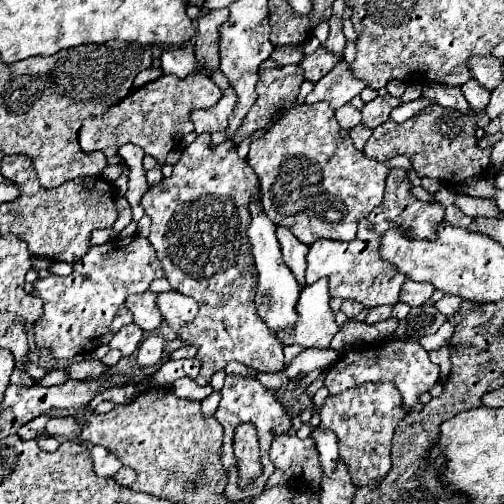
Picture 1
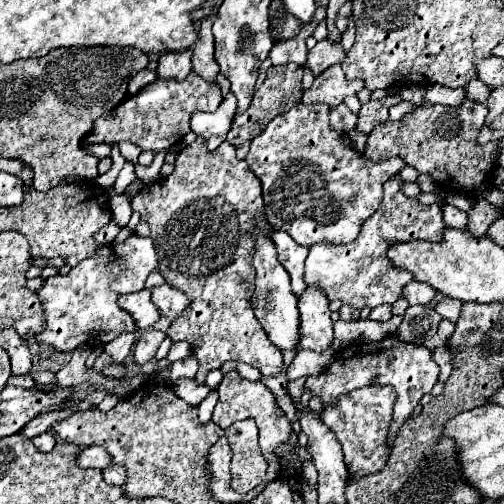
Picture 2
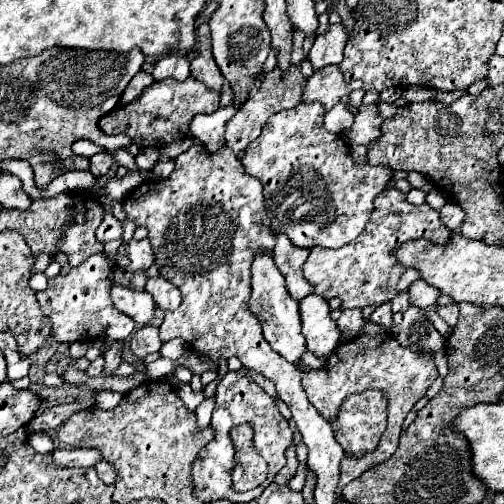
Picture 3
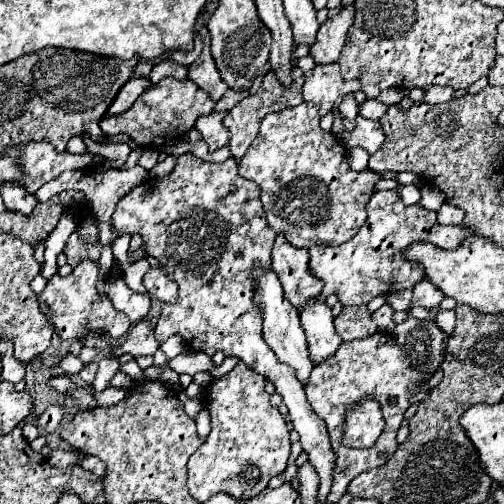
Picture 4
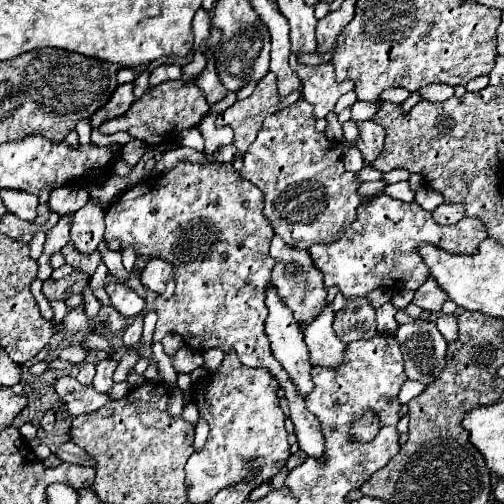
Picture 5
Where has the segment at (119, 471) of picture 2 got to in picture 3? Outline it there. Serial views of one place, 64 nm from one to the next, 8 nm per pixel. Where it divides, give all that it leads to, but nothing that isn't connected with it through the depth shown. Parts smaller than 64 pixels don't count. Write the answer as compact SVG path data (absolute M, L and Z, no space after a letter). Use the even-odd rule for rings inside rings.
M102 460L102 462L98 462L94 468L96 468L98 476L100 476L100 478L102 478L106 484L112 484L112 482L116 482L116 472L114 472L114 466L112 466L110 462Z

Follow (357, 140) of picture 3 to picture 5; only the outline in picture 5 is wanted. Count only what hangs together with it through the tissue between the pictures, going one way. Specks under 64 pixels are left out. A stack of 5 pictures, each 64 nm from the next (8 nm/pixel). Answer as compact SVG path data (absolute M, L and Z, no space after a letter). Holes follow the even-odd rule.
M371 120L358 122L358 142L350 144L344 140L346 146L356 146L366 164L372 164L372 160L376 160L376 156L383 150L385 140L385 130Z

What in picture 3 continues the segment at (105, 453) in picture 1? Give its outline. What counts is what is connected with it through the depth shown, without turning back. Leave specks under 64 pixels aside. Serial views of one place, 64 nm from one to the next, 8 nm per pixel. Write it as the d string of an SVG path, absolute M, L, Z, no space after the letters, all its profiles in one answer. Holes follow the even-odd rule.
M66 448L66 450L54 450L52 456L56 458L58 464L64 466L94 466L102 462L102 454L96 448Z

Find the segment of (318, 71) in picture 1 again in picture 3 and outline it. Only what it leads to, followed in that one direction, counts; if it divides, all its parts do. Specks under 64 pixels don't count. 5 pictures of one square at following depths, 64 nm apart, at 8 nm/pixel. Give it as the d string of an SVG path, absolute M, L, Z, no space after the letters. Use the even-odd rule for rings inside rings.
M330 24L326 34L316 36L316 42L314 42L312 50L308 52L308 62L312 64L314 72L324 68L324 66L330 66L330 64L340 64L344 46L346 46L344 26Z

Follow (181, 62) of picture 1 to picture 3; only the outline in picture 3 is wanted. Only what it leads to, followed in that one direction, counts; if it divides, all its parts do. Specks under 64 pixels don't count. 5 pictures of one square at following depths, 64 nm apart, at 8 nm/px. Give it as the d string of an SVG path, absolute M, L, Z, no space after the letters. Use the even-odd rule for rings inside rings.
M168 54L162 56L152 72L154 80L166 80L166 78L178 78L186 80L190 76L190 60L186 54Z

